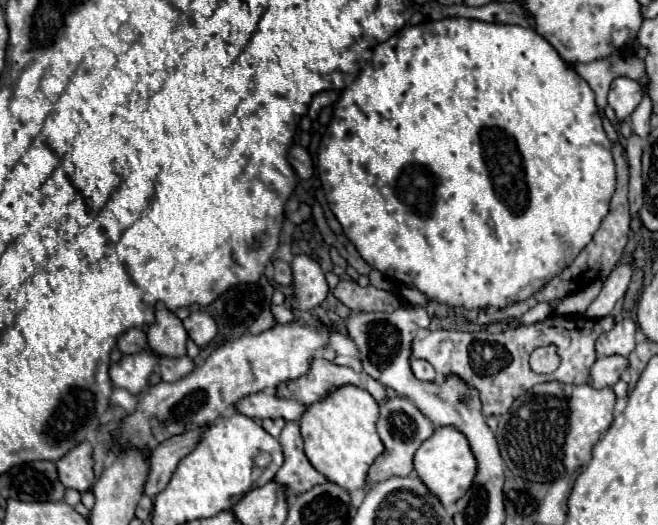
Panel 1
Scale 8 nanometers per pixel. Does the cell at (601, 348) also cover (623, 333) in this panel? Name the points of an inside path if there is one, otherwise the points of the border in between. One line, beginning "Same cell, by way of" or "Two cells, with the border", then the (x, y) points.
Same cell, by way of (614, 344)

